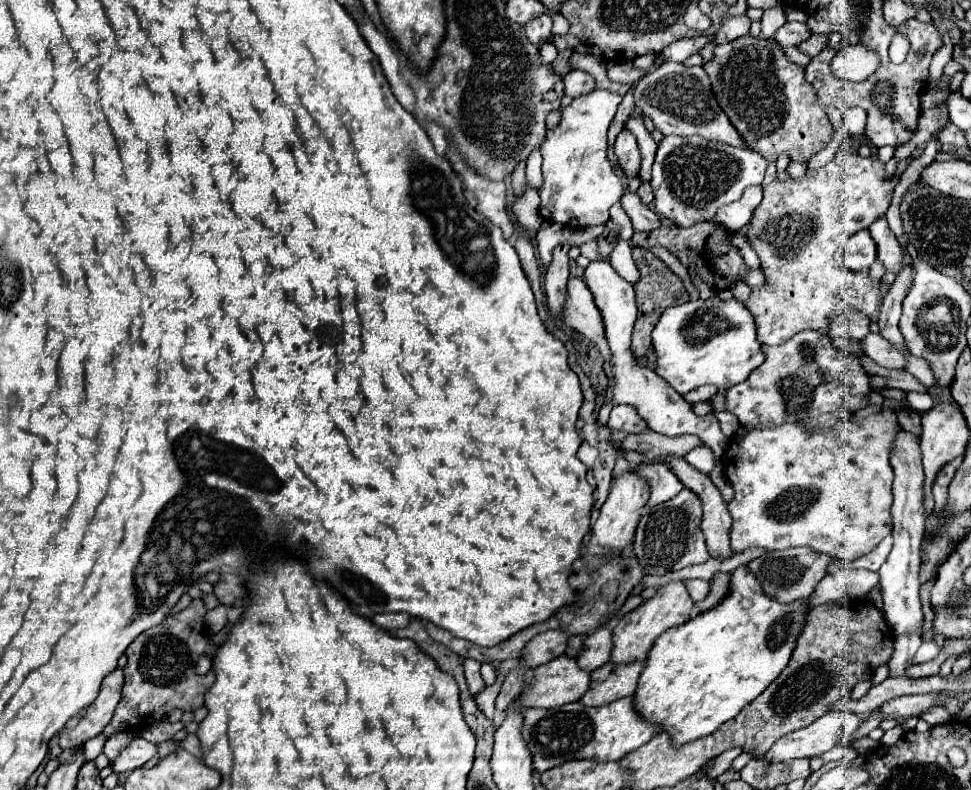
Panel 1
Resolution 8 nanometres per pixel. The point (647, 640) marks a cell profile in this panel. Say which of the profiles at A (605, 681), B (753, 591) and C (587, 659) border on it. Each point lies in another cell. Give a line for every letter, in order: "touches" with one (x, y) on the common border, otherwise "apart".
A: touches (626, 662)
B: touches (663, 633)
C: touches (612, 642)

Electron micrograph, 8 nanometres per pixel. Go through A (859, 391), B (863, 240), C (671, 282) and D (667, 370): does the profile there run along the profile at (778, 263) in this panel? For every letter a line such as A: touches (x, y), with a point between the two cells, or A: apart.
A: touches (795, 334)
B: touches (844, 254)
C: apart
D: touches (754, 321)

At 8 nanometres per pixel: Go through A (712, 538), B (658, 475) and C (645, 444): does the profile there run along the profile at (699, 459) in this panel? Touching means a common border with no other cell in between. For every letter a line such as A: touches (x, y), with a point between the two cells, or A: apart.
A: touches (694, 466)
B: apart
C: touches (693, 447)

